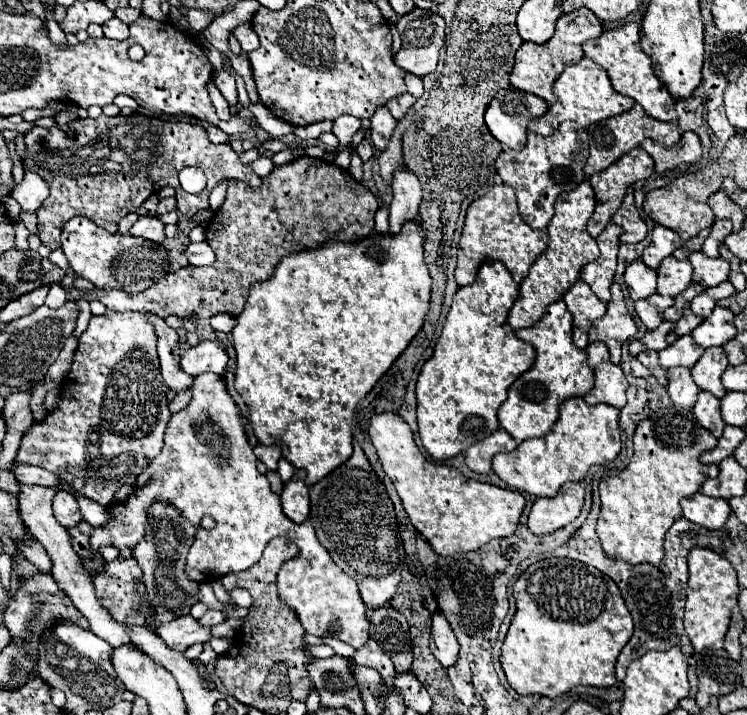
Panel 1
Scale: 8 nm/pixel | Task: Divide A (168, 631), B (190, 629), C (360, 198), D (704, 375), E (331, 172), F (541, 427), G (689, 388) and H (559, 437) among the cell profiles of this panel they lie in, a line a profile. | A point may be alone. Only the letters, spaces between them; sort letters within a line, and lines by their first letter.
A B
C E
D
F
G
H

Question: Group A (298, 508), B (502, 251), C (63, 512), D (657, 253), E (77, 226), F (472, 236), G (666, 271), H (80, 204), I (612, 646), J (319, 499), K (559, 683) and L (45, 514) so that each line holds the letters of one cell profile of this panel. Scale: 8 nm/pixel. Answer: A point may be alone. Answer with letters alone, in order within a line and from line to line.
A
B F
C
D
E
G
H
I K
J
L

